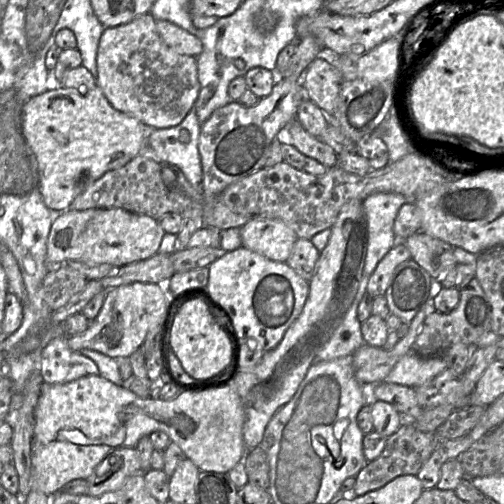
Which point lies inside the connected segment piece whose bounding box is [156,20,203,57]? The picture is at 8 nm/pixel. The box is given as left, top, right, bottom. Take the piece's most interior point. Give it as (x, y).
(180, 40)

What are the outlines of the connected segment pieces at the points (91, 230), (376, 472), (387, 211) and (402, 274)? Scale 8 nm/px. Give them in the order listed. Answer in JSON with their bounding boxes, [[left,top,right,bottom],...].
[[46,208,165,269],[354,424,438,496],[363,193,407,283],[385,258,432,324]]

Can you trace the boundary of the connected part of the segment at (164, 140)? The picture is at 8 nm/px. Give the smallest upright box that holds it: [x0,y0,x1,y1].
[147,106,203,188]

